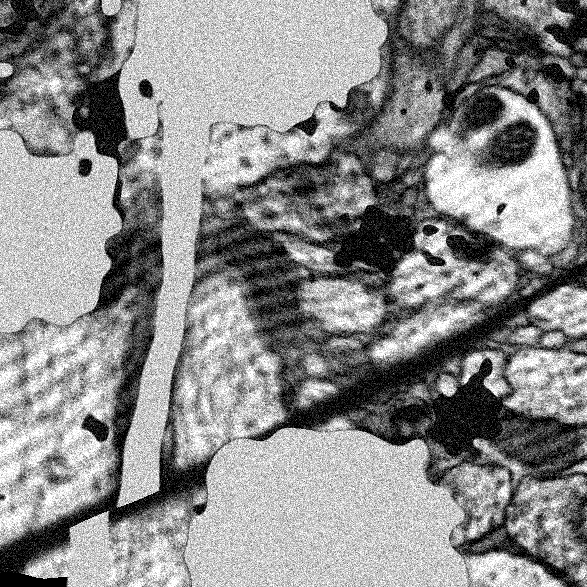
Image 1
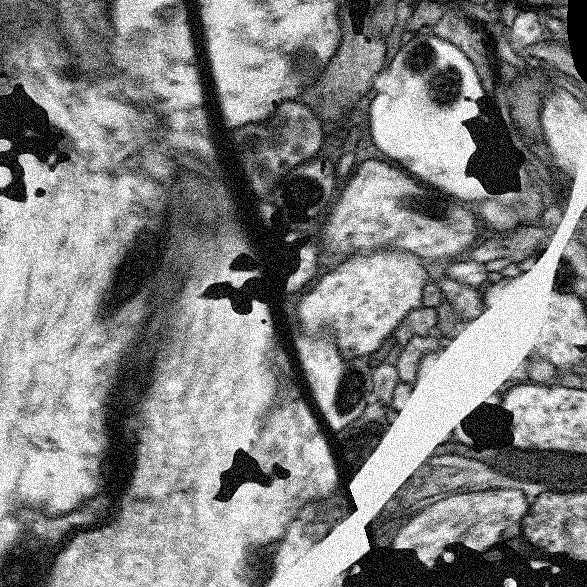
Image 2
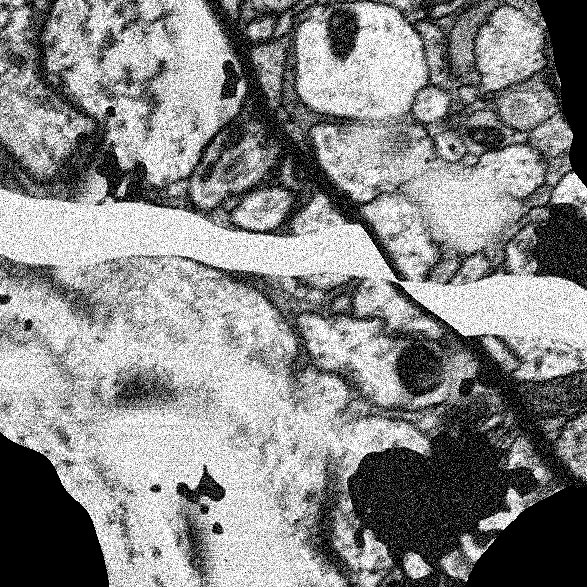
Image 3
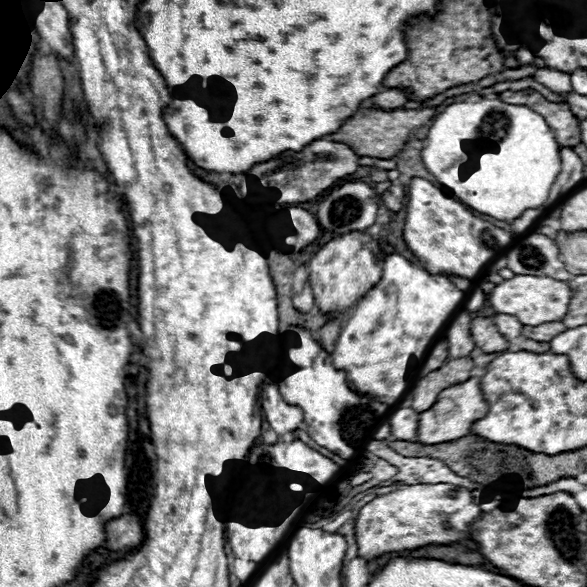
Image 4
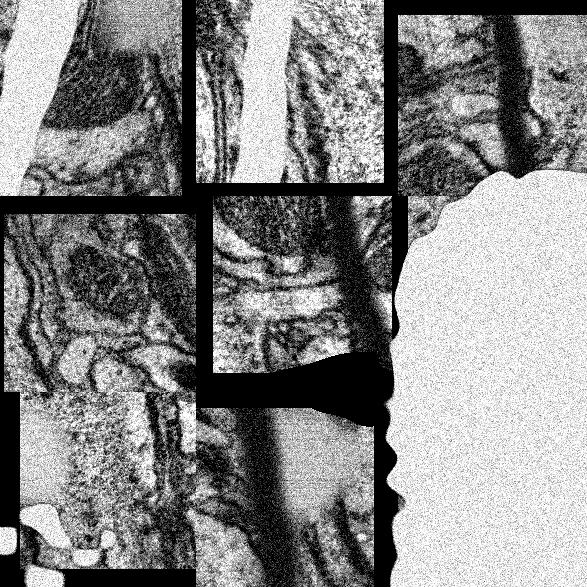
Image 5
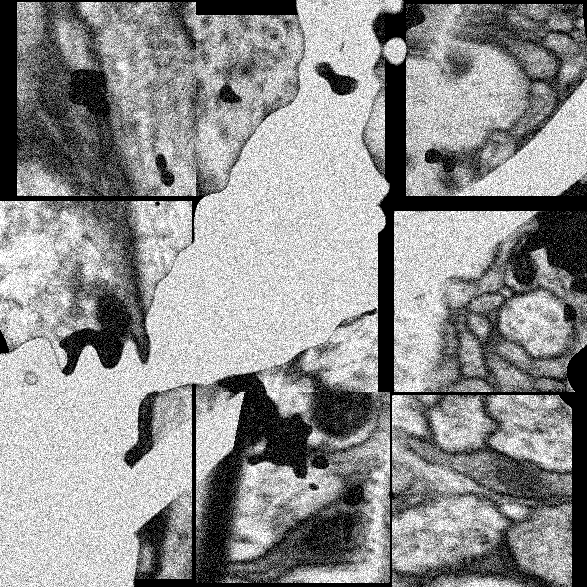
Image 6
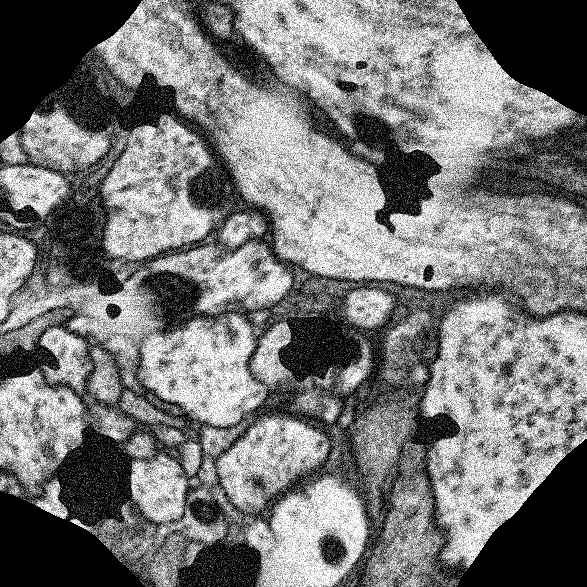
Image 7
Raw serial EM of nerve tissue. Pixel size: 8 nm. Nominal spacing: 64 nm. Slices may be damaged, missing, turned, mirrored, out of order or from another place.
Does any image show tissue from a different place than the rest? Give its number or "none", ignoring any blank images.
5

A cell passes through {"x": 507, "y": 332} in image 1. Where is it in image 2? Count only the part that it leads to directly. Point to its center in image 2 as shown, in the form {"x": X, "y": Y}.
{"x": 448, "y": 318}

